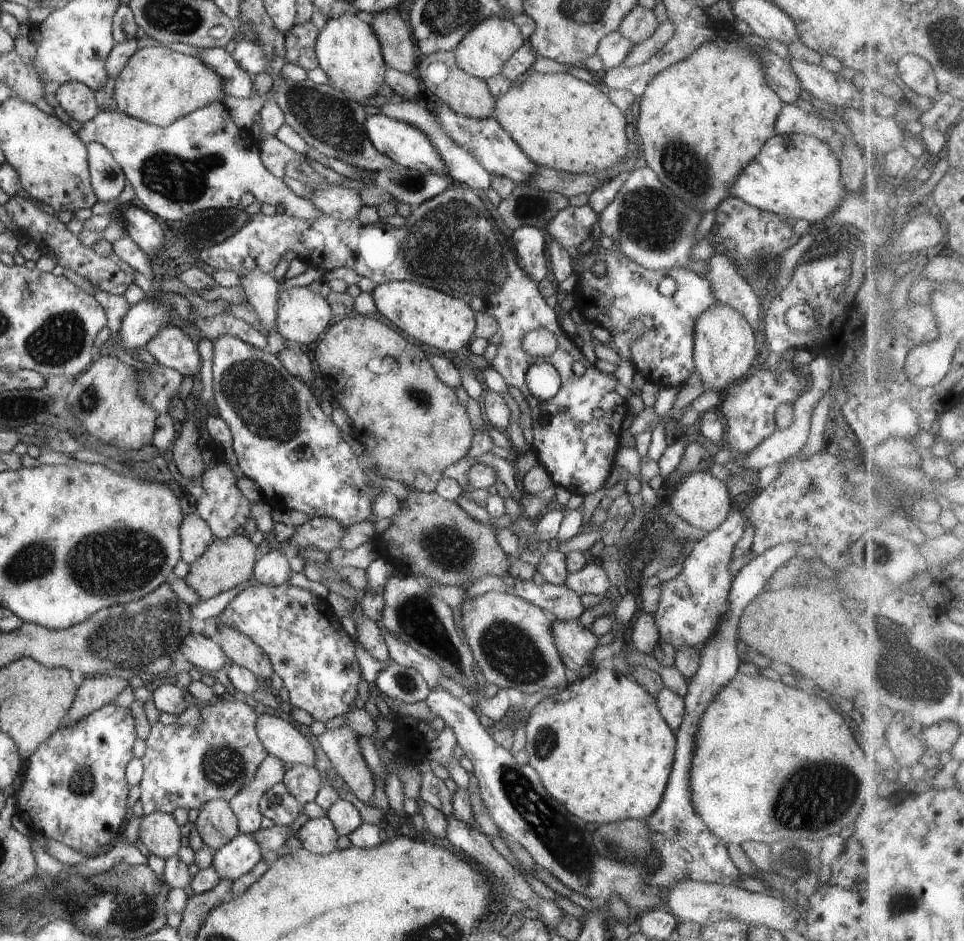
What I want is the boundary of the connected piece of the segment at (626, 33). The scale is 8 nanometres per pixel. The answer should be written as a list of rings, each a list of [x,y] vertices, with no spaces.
[[[637,4],[622,19],[617,31],[633,45],[639,45],[648,40],[658,28],[658,20],[654,14],[653,10]]]

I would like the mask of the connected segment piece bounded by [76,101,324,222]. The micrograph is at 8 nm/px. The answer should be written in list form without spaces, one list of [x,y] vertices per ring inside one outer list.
[[[222,101],[209,102],[166,128],[129,117],[118,109],[98,111],[94,118],[81,124],[76,134],[84,144],[100,143],[105,146],[122,167],[127,182],[132,184],[140,204],[166,222],[180,220],[198,211],[236,209],[240,197],[246,192],[251,192],[262,204],[282,203],[285,205],[285,212],[296,218],[310,220],[324,215],[310,201],[294,194],[281,178],[264,166],[258,140],[247,128],[236,126]]]

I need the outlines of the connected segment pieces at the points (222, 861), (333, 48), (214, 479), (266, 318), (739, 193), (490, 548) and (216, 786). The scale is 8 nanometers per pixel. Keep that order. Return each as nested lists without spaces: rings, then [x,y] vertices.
[[[240,833],[222,848],[213,851],[211,868],[221,879],[233,881],[250,872],[263,860],[263,854],[253,834]]]
[[[339,15],[335,19],[328,19],[322,32],[319,32],[315,55],[319,67],[328,75],[329,84],[338,89],[348,100],[367,105],[374,102],[379,94],[380,86],[385,82],[385,72],[388,64],[384,60],[378,37],[374,34],[364,15]]]
[[[220,452],[215,459],[216,464],[201,476],[203,494],[197,499],[195,512],[206,521],[216,539],[225,539],[246,526],[253,504],[238,489],[237,477]]]
[[[250,269],[239,274],[240,286],[248,296],[249,303],[256,310],[260,321],[269,330],[275,327],[279,282],[269,273]]]
[[[804,133],[791,135],[774,135],[762,147],[762,150],[739,172],[731,183],[731,194],[754,208],[782,215],[792,222],[800,218],[811,224],[821,221],[837,211],[849,195],[849,189],[841,179],[841,165],[838,156],[826,141]]]
[[[416,489],[409,490],[406,499],[399,502],[400,510],[391,516],[391,524],[385,529],[382,540],[378,544],[380,557],[386,554],[390,556],[390,559],[394,558],[402,562],[415,578],[421,575],[427,576],[439,585],[460,586],[469,580],[476,582],[484,575],[504,578],[504,575],[508,573],[508,556],[496,540],[496,526],[486,525],[472,519],[456,501],[442,498],[434,489],[429,493],[421,493]]]
[[[226,696],[198,706],[205,722],[200,728],[178,726],[174,723],[163,725],[160,722],[151,726],[150,735],[145,740],[146,752],[141,758],[143,777],[139,782],[139,800],[146,815],[154,811],[172,814],[176,808],[194,810],[214,799],[229,801],[254,778],[258,765],[269,755],[257,734],[259,716],[247,703]]]

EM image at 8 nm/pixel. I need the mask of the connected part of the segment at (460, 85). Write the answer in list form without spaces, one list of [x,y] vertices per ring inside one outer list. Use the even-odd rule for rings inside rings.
[[[438,51],[428,56],[420,55],[415,72],[416,77],[422,82],[426,97],[446,103],[452,110],[467,117],[485,119],[496,114],[495,98],[492,93],[490,93],[486,81],[478,77],[470,76],[467,72],[464,72],[457,65],[453,51]],[[436,64],[446,64],[446,68],[448,68],[444,80],[439,84],[436,84]]]

